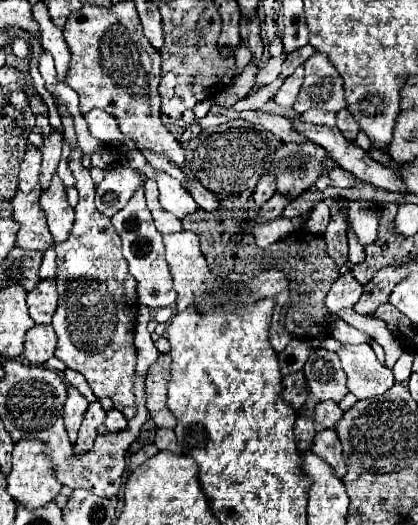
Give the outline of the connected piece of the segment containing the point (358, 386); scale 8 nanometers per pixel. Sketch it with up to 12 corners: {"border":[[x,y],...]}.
{"border":[[370,344],[338,352],[348,390],[374,398],[394,386]]}

